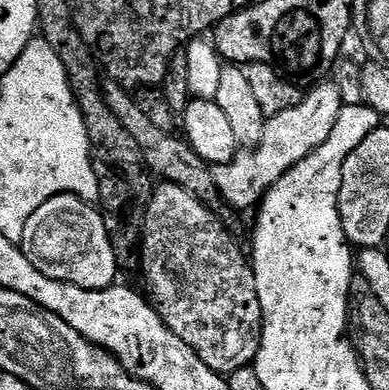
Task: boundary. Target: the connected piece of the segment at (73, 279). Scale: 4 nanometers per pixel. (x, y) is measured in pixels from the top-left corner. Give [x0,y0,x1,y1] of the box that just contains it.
[21,194,121,290]

